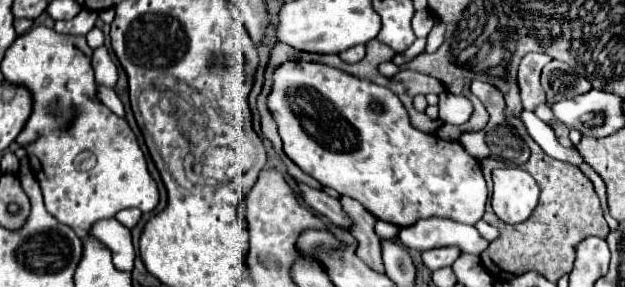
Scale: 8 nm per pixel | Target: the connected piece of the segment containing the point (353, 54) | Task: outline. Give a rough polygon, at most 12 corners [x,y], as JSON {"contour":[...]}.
{"contour":[[365,45],[345,49],[341,61],[357,63],[365,57]]}

